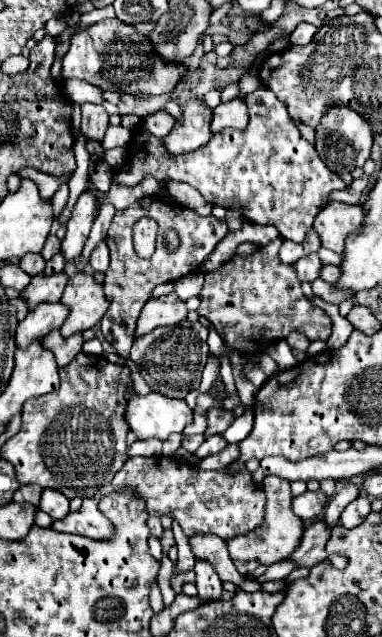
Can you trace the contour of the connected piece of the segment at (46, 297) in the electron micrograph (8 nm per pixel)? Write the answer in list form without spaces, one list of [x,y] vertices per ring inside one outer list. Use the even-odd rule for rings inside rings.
[[[64,271],[54,273],[50,277],[36,275],[32,277],[30,285],[24,289],[20,299],[28,305],[28,309],[34,309],[40,303],[58,303],[66,283],[68,283],[68,275]]]

